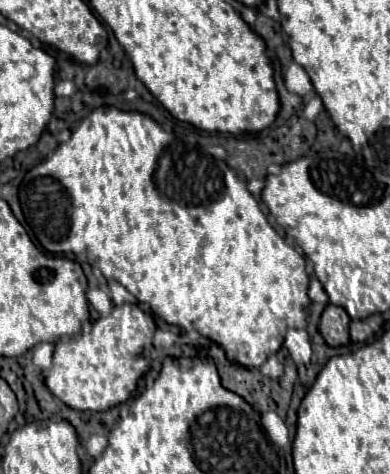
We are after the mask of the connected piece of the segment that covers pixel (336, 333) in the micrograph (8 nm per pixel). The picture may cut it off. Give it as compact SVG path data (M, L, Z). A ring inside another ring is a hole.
M326 305L320 319L320 333L330 347L340 347L350 341L348 335L348 313L342 307Z

